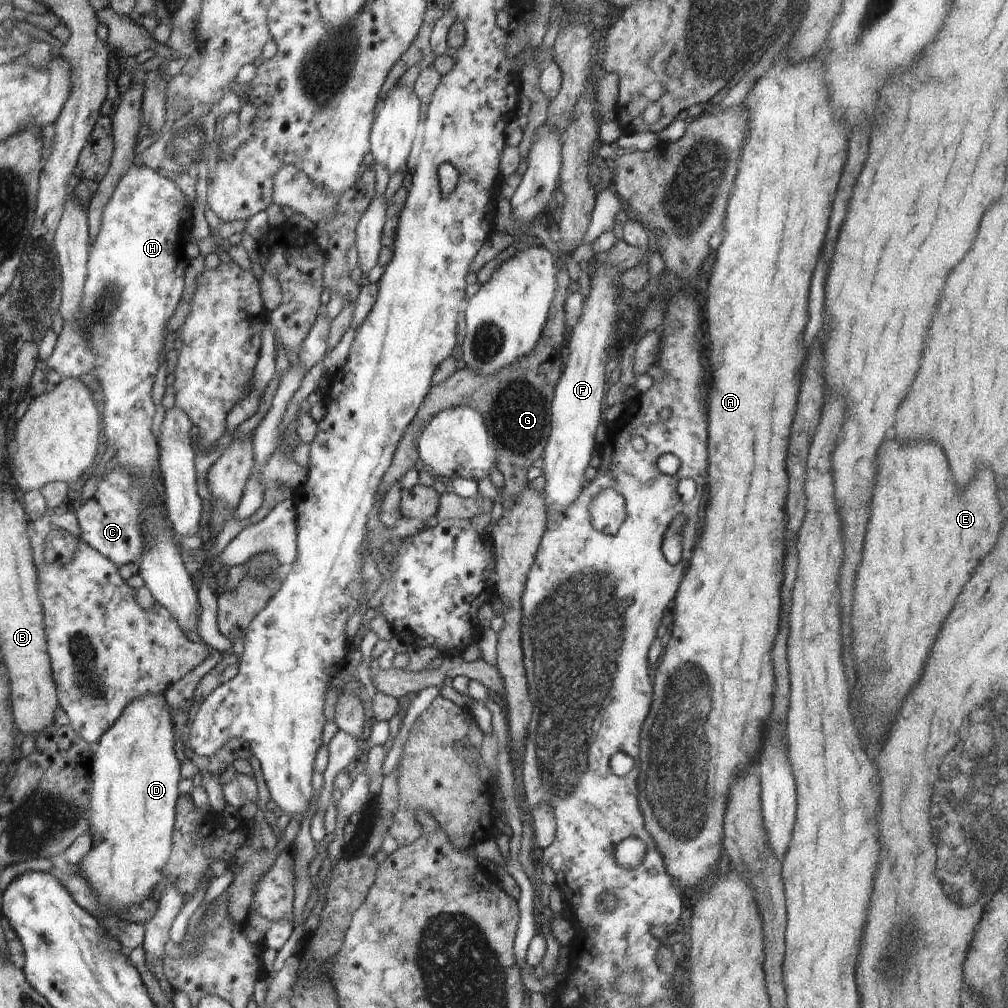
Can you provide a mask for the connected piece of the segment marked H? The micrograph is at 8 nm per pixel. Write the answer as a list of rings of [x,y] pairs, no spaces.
[[[133,163],[130,168],[120,176],[120,180],[118,180],[118,184],[116,184],[112,196],[110,196],[108,202],[106,202],[104,206],[98,236],[96,236],[94,242],[91,242],[89,248],[87,276],[84,281],[82,300],[78,306],[80,323],[77,327],[80,329],[77,331],[86,339],[86,344],[88,344],[90,352],[94,354],[94,366],[91,367],[88,374],[92,374],[98,379],[105,395],[105,408],[102,416],[105,416],[106,445],[110,445],[114,448],[115,456],[118,458],[120,467],[129,468],[134,476],[137,476],[140,480],[144,480],[144,482],[152,482],[152,476],[154,476],[156,468],[159,468],[159,446],[156,438],[152,436],[152,420],[154,420],[154,415],[156,414],[156,408],[154,402],[152,402],[152,384],[154,384],[158,367],[161,365],[160,354],[164,352],[163,345],[166,322],[168,322],[168,319],[174,314],[176,305],[182,299],[182,292],[184,291],[184,272],[186,272],[190,259],[186,255],[184,247],[192,239],[190,226],[192,226],[192,212],[187,198],[180,188],[169,178],[160,176],[158,171],[146,167],[145,165],[139,166]]]

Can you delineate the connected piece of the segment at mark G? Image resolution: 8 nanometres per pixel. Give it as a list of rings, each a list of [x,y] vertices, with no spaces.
[[[568,250],[554,252],[559,266],[558,274],[556,274],[556,290],[550,305],[548,320],[534,350],[516,362],[508,364],[494,375],[482,378],[474,370],[466,367],[458,369],[443,382],[431,386],[422,406],[418,408],[414,420],[408,424],[408,428],[400,439],[390,468],[382,476],[376,500],[382,500],[380,494],[388,492],[395,482],[400,481],[406,472],[414,468],[414,464],[419,458],[418,439],[424,432],[427,423],[443,409],[457,406],[472,406],[482,414],[482,418],[485,420],[486,432],[498,452],[494,466],[504,476],[505,486],[502,490],[504,511],[510,510],[518,502],[518,498],[524,494],[524,490],[529,484],[528,469],[540,462],[548,436],[550,436],[552,418],[550,402],[553,401],[554,389],[558,379],[562,376],[566,362],[568,333],[564,320],[564,302],[570,294],[568,292],[570,276],[562,253],[567,253]]]

